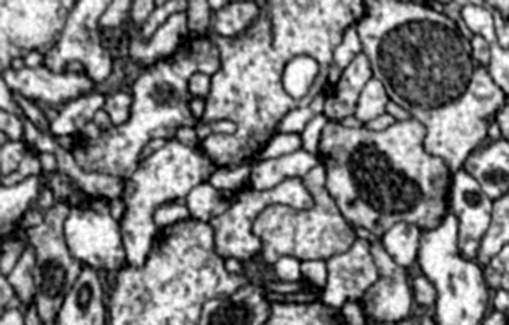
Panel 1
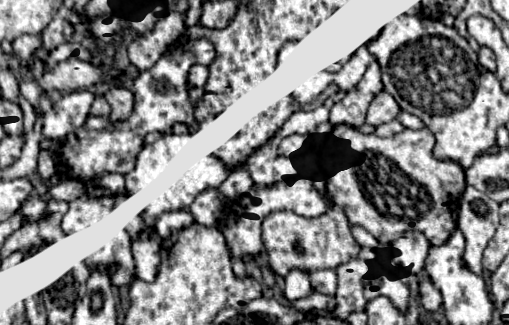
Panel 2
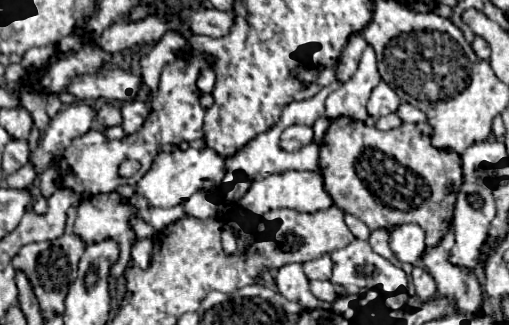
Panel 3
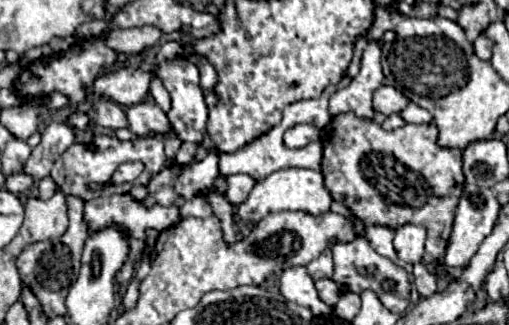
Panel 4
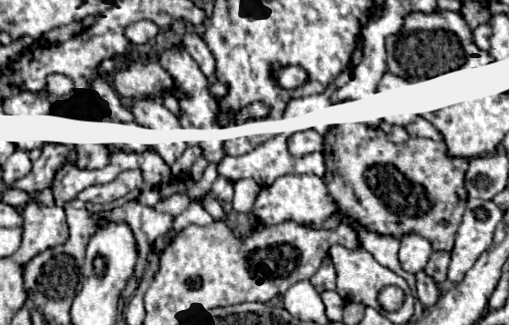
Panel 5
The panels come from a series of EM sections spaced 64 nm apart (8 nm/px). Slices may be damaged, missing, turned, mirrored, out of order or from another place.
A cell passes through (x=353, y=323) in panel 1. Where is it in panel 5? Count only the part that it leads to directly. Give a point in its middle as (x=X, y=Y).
(x=354, y=312)

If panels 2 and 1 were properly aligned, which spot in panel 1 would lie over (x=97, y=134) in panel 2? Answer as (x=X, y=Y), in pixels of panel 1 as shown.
(x=102, y=141)

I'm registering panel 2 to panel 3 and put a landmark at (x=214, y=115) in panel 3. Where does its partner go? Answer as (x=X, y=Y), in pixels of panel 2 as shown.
(x=207, y=105)

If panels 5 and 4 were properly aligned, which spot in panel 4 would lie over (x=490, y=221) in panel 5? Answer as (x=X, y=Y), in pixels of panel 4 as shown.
(x=488, y=208)

